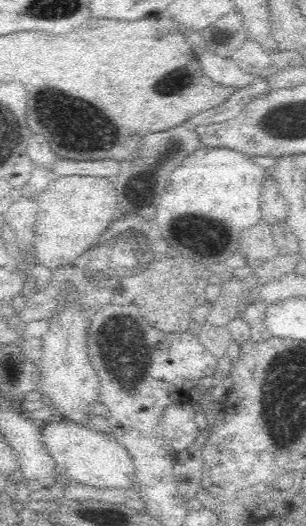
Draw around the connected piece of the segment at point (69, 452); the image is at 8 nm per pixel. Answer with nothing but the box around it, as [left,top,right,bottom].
[41,417,136,494]

